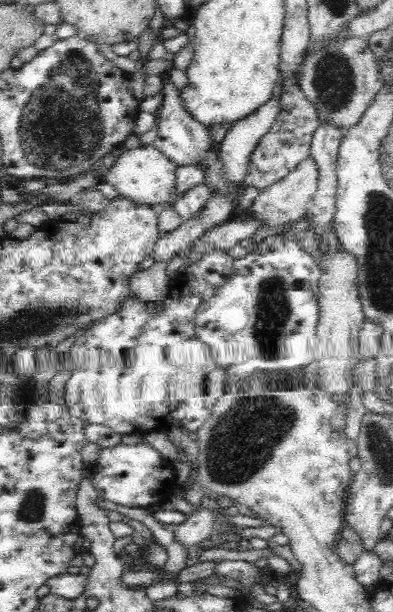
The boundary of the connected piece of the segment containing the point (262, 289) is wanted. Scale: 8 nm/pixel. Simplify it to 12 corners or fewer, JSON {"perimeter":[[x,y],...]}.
{"perimeter":[[261,238],[196,309],[246,378],[316,361],[314,257]]}

